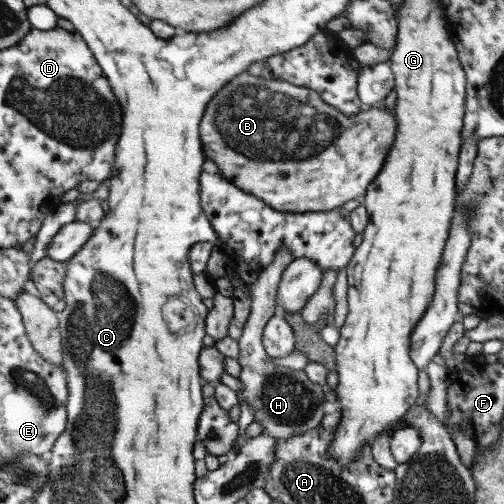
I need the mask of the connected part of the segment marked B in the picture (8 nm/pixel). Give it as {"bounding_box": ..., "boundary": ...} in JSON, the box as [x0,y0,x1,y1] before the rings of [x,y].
{"bounding_box":[200,72,396,213],"boundary":[[[245,72],[237,76],[227,87],[224,87],[213,98],[211,104],[207,108],[204,120],[200,125],[200,134],[204,144],[204,153],[213,157],[221,176],[225,177],[228,181],[236,184],[245,193],[251,194],[263,200],[267,205],[275,208],[275,210],[283,211],[284,213],[304,213],[304,212],[327,212],[328,210],[335,209],[341,206],[347,200],[365,196],[369,184],[373,178],[377,176],[380,167],[385,162],[387,152],[393,144],[395,138],[396,118],[394,117],[393,110],[385,109],[382,107],[368,107],[356,114],[356,116],[349,116],[341,113],[340,109],[325,104],[320,99],[319,94],[312,89],[301,87],[300,85],[293,85],[289,82],[283,81],[281,78],[267,79],[256,78],[251,74]]]}

